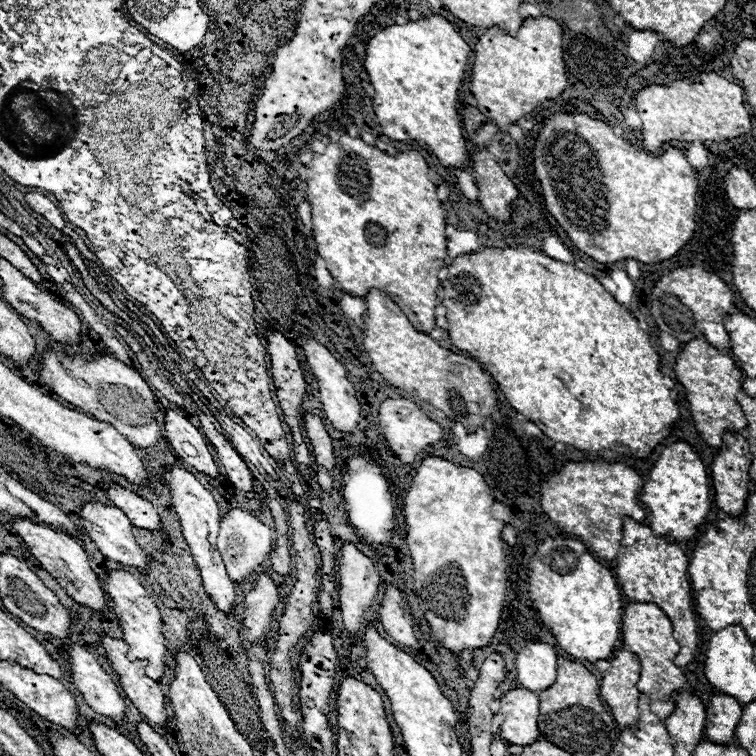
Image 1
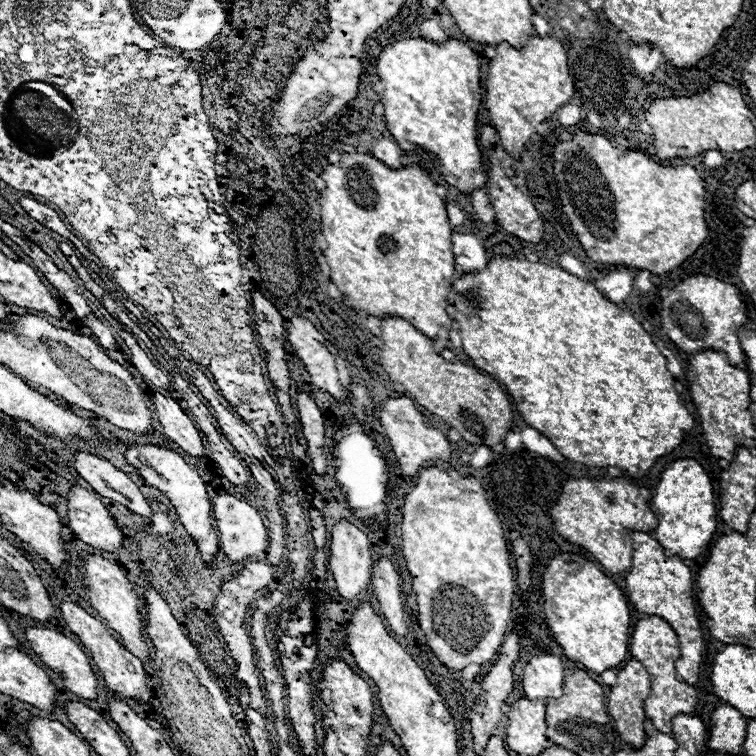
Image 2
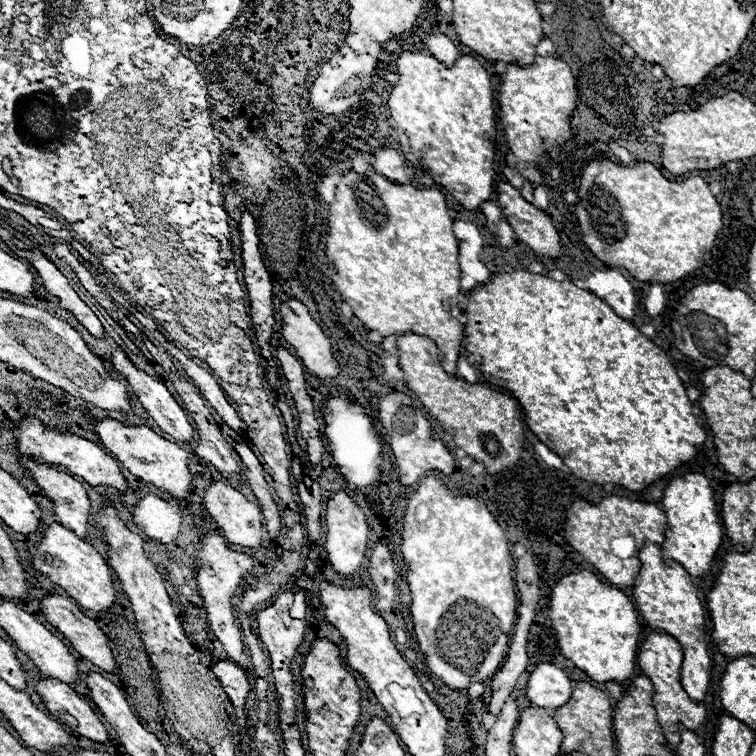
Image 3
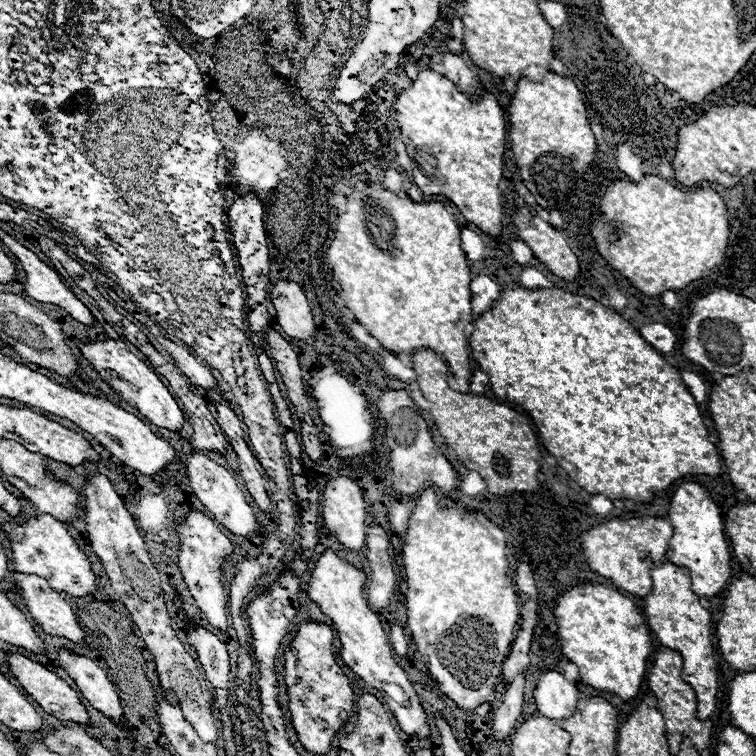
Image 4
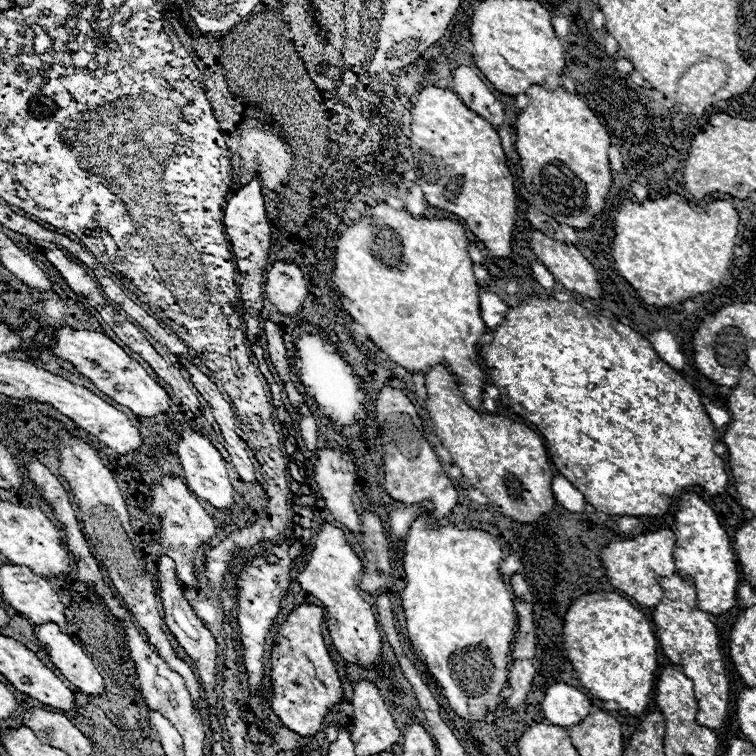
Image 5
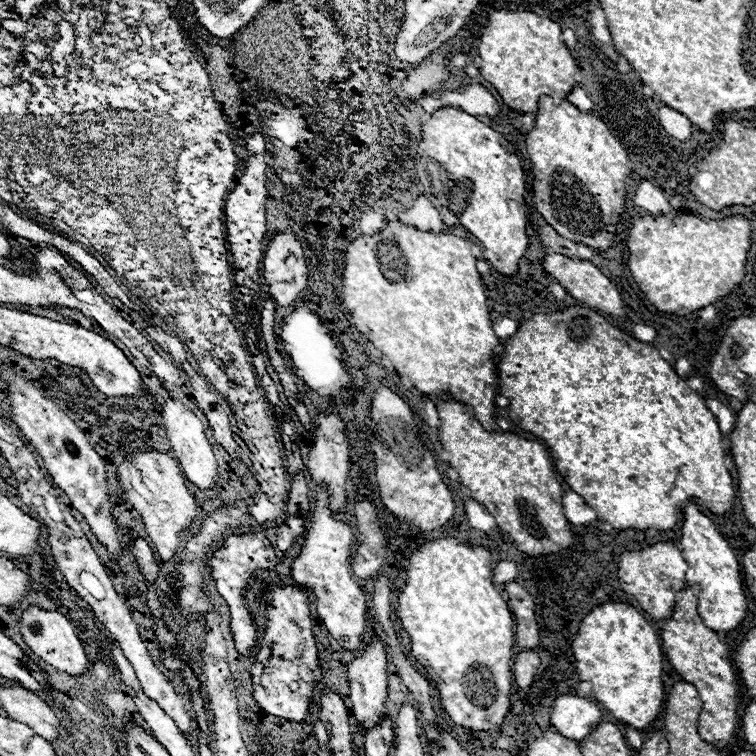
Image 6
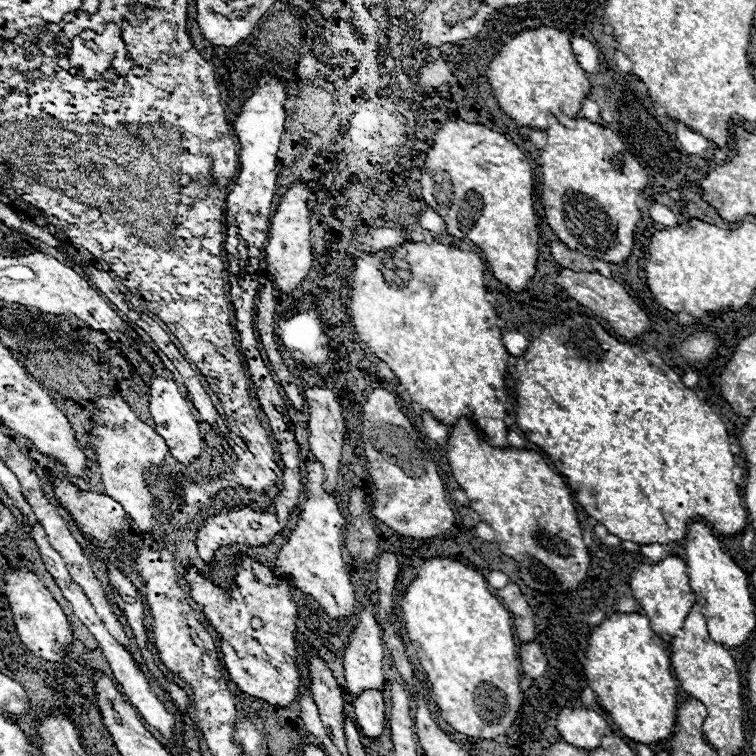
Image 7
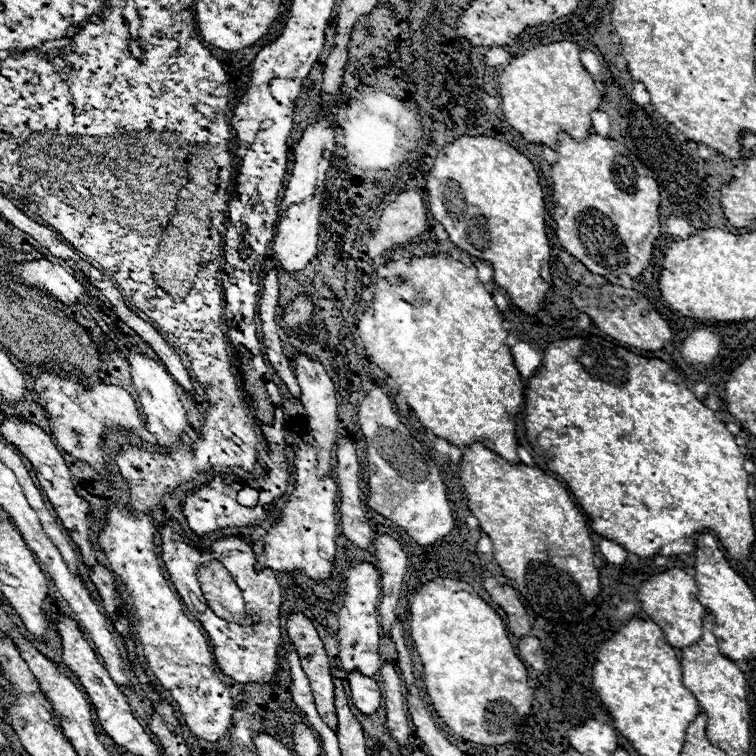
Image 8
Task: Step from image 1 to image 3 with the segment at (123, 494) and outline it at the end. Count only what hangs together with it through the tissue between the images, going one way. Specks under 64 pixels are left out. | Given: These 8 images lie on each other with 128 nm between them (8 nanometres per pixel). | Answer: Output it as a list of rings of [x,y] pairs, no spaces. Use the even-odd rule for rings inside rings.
[[[24,416],[24,420],[16,428],[12,428],[12,434],[18,442],[18,452],[22,452],[22,456],[36,456],[44,462],[66,466],[72,474],[82,476],[90,486],[104,484],[104,486],[114,486],[118,490],[126,490],[126,480],[120,474],[116,460],[86,438],[80,438],[76,434],[58,428],[46,428],[40,418],[32,418],[32,416]]]

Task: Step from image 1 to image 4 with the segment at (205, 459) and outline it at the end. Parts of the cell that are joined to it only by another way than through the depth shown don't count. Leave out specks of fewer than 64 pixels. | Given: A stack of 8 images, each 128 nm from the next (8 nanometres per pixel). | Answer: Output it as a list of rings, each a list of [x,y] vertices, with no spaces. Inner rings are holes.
[[[88,340],[88,342],[80,342],[78,344],[80,354],[88,360],[88,364],[98,372],[98,376],[130,406],[134,406],[142,416],[146,416],[152,424],[160,426],[160,428],[168,428],[168,430],[178,430],[184,422],[184,414],[180,410],[180,406],[176,404],[174,396],[170,394],[170,390],[162,384],[162,380],[158,378],[158,374],[144,364],[142,360],[138,360],[122,340]],[[104,368],[112,368],[118,372],[118,378],[110,378],[106,374]]]

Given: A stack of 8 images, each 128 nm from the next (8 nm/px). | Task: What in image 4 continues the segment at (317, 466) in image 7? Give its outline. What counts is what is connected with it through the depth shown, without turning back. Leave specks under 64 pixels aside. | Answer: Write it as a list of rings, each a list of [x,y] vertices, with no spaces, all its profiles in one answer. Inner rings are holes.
[[[326,548],[320,558],[316,560],[312,574],[308,578],[308,596],[322,608],[322,612],[334,622],[334,630],[338,632],[338,638],[342,642],[342,660],[346,666],[350,666],[364,682],[380,690],[384,704],[394,712],[400,728],[406,734],[416,734],[420,738],[430,734],[430,728],[426,724],[426,714],[420,704],[420,698],[410,684],[406,672],[400,668],[400,664],[394,658],[394,652],[388,642],[388,634],[382,628],[382,622],[378,614],[374,614],[368,606],[366,598],[366,574],[346,562],[338,556],[332,548]]]

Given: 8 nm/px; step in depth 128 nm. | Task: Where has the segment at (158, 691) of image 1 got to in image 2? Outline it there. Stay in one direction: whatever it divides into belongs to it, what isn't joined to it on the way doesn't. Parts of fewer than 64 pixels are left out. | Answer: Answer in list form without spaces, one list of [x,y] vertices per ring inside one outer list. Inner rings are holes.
[[[62,602],[60,604],[60,616],[64,620],[64,624],[70,628],[70,632],[80,640],[80,644],[86,648],[88,656],[92,658],[92,662],[96,664],[96,668],[100,670],[100,676],[104,678],[106,686],[112,688],[112,692],[118,692],[126,698],[134,698],[134,700],[150,700],[150,692],[146,688],[146,672],[142,662],[130,654],[128,650],[124,650],[110,634],[110,630],[96,618],[92,618],[90,614],[86,614],[80,606],[76,606],[74,602]]]

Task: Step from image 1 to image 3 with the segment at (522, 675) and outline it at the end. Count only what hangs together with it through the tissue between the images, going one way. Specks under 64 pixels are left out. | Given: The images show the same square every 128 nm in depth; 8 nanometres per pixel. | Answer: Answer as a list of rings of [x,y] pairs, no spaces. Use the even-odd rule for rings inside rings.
[[[538,664],[530,674],[526,696],[534,706],[554,710],[568,704],[572,696],[572,682],[556,664]]]

